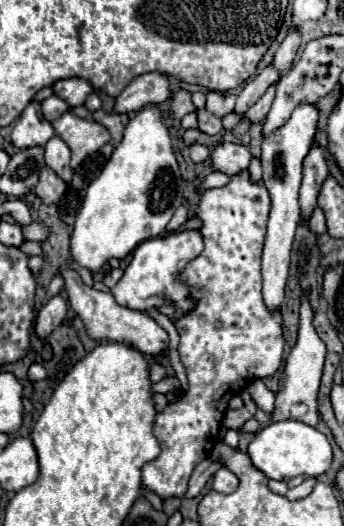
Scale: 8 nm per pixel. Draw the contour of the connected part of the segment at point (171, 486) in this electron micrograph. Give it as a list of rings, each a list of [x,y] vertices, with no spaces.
[[[249,169],[237,173],[231,177],[231,181],[225,185],[225,187],[219,187],[219,189],[207,189],[199,201],[199,207],[197,207],[197,213],[195,217],[199,217],[203,221],[203,227],[199,229],[201,231],[201,237],[203,237],[203,251],[187,263],[187,267],[177,275],[181,283],[185,283],[189,287],[189,297],[193,299],[193,309],[175,321],[175,327],[179,331],[179,337],[181,337],[181,343],[179,343],[179,355],[181,355],[181,363],[185,367],[185,373],[187,373],[187,381],[189,381],[189,389],[183,391],[175,403],[169,403],[161,413],[155,415],[155,421],[153,421],[153,435],[157,437],[159,445],[161,445],[161,455],[149,463],[143,465],[143,485],[149,487],[151,491],[155,491],[161,499],[167,499],[167,497],[183,497],[187,493],[187,483],[189,483],[189,477],[193,473],[193,469],[203,461],[203,457],[209,457],[209,453],[213,451],[215,443],[219,441],[219,429],[221,429],[221,421],[223,421],[223,415],[227,411],[227,403],[231,397],[239,395],[241,389],[245,389],[251,381],[255,379],[263,379],[263,377],[269,377],[273,375],[279,367],[281,367],[281,361],[283,361],[283,329],[281,329],[281,311],[269,311],[265,307],[265,301],[263,301],[263,295],[261,295],[261,251],[263,251],[263,243],[265,243],[265,231],[267,231],[267,217],[269,217],[269,209],[271,209],[271,199],[269,199],[269,191],[265,189],[263,181],[255,183],[251,181],[251,173]]]

